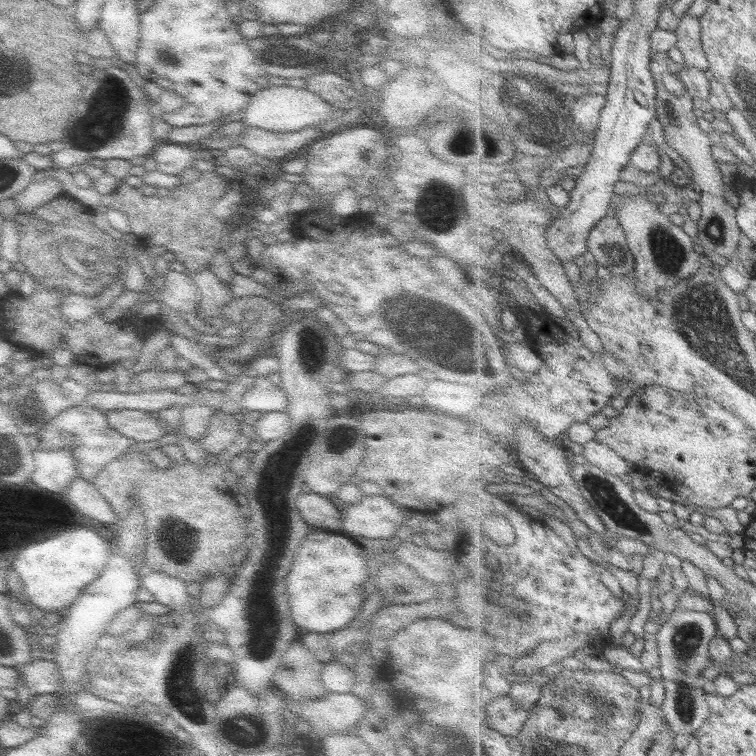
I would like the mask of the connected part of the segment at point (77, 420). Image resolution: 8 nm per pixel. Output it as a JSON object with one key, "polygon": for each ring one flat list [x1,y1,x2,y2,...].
{"polygon":[[80,404,62,411,56,418,46,422,44,428,38,432,39,444,37,448,42,450,60,450,60,448,72,448,76,452,76,463,80,476,84,480,94,482,94,476,100,472,112,460,126,453,136,442,118,432,107,419,106,413,91,404]]}

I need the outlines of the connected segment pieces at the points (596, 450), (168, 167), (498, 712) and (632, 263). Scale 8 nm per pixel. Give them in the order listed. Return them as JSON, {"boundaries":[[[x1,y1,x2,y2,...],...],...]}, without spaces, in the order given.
{"boundaries":[[[596,439,584,446,582,455,586,458,587,463,598,466,615,476,624,477,624,475,627,475,628,477,629,475,633,476,635,473,629,460,626,460,616,450]],[[165,142,154,151,151,166,169,175,183,175,196,164,194,153,194,148]],[[510,695,496,697,487,708,489,725,503,735,519,738,530,718,528,709]],[[617,216,603,218,588,240,589,252,596,258,596,262,609,269,615,275,635,274,636,259,628,242,627,232]]]}

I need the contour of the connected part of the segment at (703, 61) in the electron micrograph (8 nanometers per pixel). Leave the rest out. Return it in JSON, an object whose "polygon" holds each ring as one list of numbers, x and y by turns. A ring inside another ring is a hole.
{"polygon":[[686,13,678,28,680,44,678,49,684,57,681,70,684,68,698,68,706,72,711,71,710,60,703,46,703,29,700,17]]}

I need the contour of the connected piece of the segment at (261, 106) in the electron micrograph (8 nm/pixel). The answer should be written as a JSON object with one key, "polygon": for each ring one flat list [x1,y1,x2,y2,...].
{"polygon":[[273,86,262,90,252,96,250,104,243,111,245,127,258,127,271,130,272,132,298,132,301,128,308,126,324,126,328,129,342,128,341,120,343,111,336,109,328,101,324,101,320,95,304,88,293,88,292,86]]}

